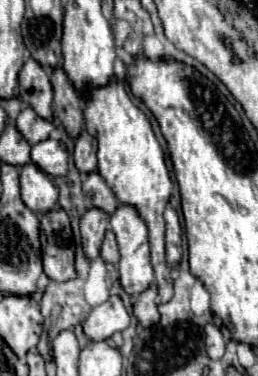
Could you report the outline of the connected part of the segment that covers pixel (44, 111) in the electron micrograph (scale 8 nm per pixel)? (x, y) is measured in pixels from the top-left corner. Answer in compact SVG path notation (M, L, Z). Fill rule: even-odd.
M28 60L20 72L18 98L26 100L44 120L52 120L52 82L48 82L48 74L34 60Z

